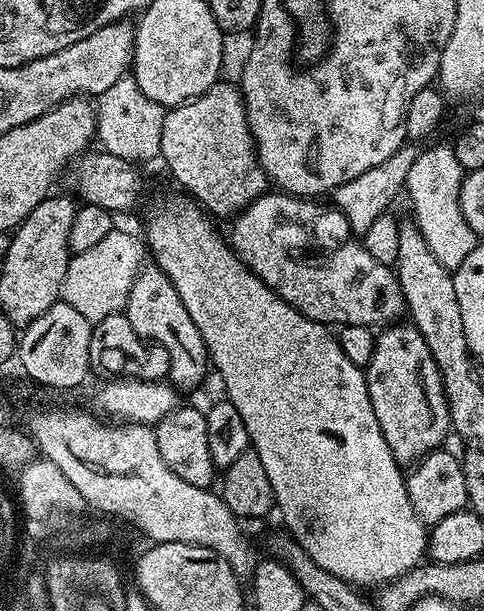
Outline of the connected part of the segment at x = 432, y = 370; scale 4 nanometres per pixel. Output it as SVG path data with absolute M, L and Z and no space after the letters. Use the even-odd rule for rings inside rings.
M390 324L375 337L372 360L364 368L368 396L372 400L372 412L376 412L376 421L380 423L380 432L384 432L384 440L388 440L388 448L399 466L409 468L419 462L425 454L439 449L451 433L450 409L444 396L444 388L440 380L440 372L436 368L436 360L432 360L432 352L424 340L424 336L413 324Z

